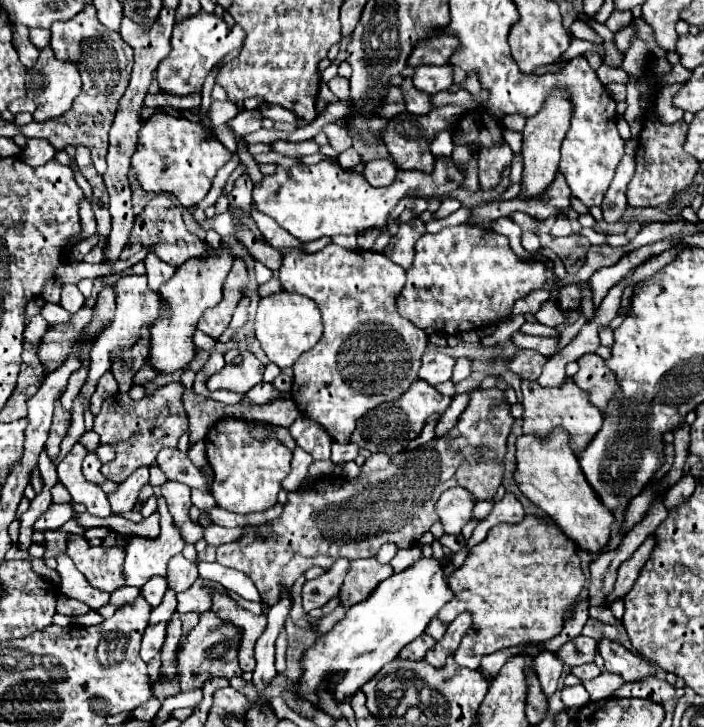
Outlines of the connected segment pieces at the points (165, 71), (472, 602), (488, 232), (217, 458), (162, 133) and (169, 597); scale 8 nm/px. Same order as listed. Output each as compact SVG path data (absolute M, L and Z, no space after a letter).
M204 10L182 20L180 24L174 26L172 40L170 40L170 44L172 44L170 56L166 60L162 60L156 70L156 78L158 78L162 92L174 94L174 96L200 94L202 84L204 84L206 76L210 74L210 70L214 68L214 64L220 58L224 58L226 54L240 52L244 38L246 38L246 32L242 28L238 28L236 24L230 26L224 22L224 18L220 18L216 14L208 14Z
M526 516L520 524L494 526L486 540L470 550L466 562L450 574L454 600L438 612L438 618L446 624L464 610L472 612L472 628L462 638L454 660L468 666L464 654L492 654L522 642L552 640L562 632L584 580L578 544L564 536L554 522L548 524L540 516Z
M456 226L444 228L438 234L424 234L416 242L416 256L406 272L408 282L396 298L396 310L400 316L410 320L414 326L438 332L468 332L480 326L510 318L512 308L520 298L546 284L546 266L538 260L522 260L508 246L508 238L484 226Z
M228 418L214 424L206 438L206 456L214 472L214 482L210 492L216 500L216 506L236 514L264 512L276 504L276 496L282 488L282 480L290 474L292 452L282 446L278 440L268 438L266 442L254 440L248 432L244 420Z
M154 114L142 124L140 146L132 156L132 170L144 190L170 192L182 206L192 208L208 194L212 178L230 158L232 152L210 130L204 130L204 126L170 114Z
M166 590L164 600L156 608L152 608L150 624L158 624L158 622L170 620L170 616L172 616L174 610L176 610L176 592L174 590Z

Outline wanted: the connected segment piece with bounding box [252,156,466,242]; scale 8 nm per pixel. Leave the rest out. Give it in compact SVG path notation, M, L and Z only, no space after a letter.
M440 156L430 174L422 170L400 170L390 186L376 188L368 184L364 176L350 174L340 166L322 160L314 166L294 166L292 170L284 170L278 166L278 170L272 176L262 178L260 186L254 186L252 198L262 214L274 218L294 238L298 238L300 242L312 242L322 236L360 234L364 230L384 228L390 218L390 212L404 196L444 196L462 186L464 178L464 172L452 158Z

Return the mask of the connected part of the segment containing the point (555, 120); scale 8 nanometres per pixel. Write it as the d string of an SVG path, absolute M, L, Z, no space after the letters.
M552 92L550 100L542 106L542 112L538 116L532 116L526 120L526 128L522 132L522 158L524 158L524 168L522 168L522 188L518 198L522 200L532 200L538 198L546 192L546 188L552 184L556 172L558 172L558 160L560 160L560 144L568 132L570 126L570 102L564 92Z

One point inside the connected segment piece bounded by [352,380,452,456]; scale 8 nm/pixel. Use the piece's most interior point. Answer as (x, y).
(388, 429)

